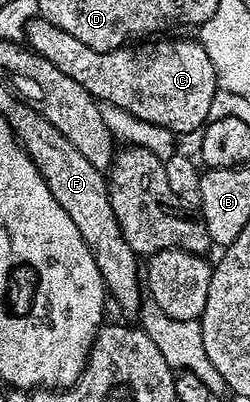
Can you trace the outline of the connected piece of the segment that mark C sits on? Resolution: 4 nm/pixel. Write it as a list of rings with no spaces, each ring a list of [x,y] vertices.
[[[39,16],[28,21],[26,31],[28,49],[50,60],[70,80],[78,80],[101,103],[122,108],[138,116],[138,120],[162,124],[162,128],[175,135],[199,130],[209,121],[211,101],[218,89],[214,64],[210,64],[210,56],[206,56],[206,48],[198,40],[160,41],[164,40],[119,46],[116,50],[95,50]]]

